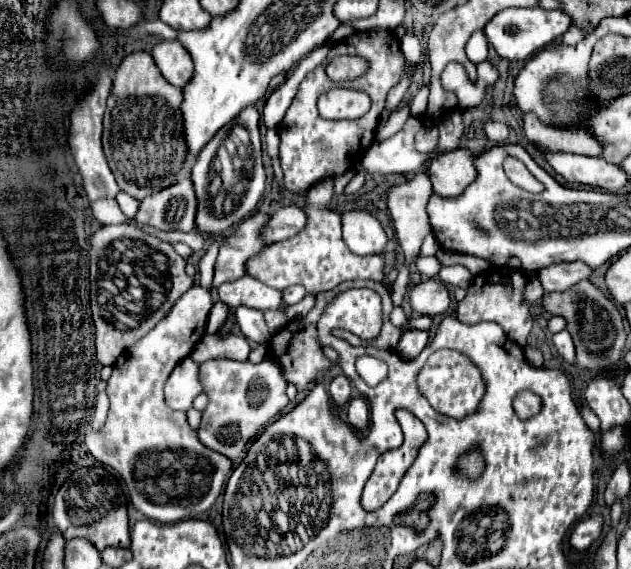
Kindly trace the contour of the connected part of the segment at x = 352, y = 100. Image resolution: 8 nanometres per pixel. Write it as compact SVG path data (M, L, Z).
M330 89L318 99L318 111L324 119L356 119L370 109L370 97L356 89Z

